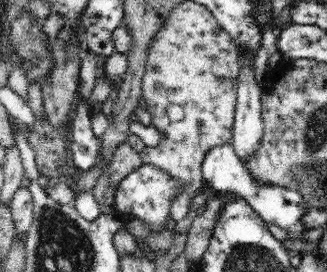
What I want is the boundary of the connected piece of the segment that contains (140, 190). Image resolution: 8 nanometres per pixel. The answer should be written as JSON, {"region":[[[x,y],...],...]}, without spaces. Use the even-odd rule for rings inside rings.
{"region":[[[143,163],[140,167],[133,169],[127,176],[124,176],[123,181],[118,185],[116,191],[116,201],[114,202],[114,215],[120,219],[137,217],[149,225],[151,229],[160,231],[162,227],[171,228],[170,207],[183,193],[183,184],[178,178],[166,174],[164,170],[152,166],[152,164]]]}

